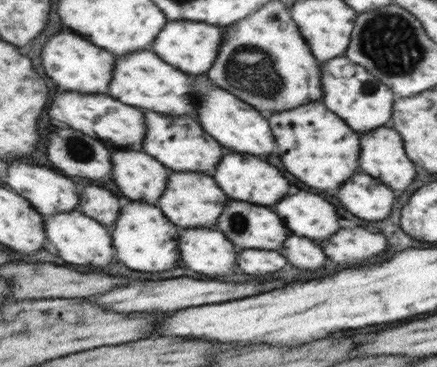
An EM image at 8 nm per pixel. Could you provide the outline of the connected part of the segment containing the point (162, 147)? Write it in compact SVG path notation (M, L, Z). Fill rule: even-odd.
M143 110L146 116L147 134L144 139L143 151L158 159L170 171L202 171L207 175L216 173L217 167L225 154L225 148L213 139L196 117L181 115L157 115L154 111Z

